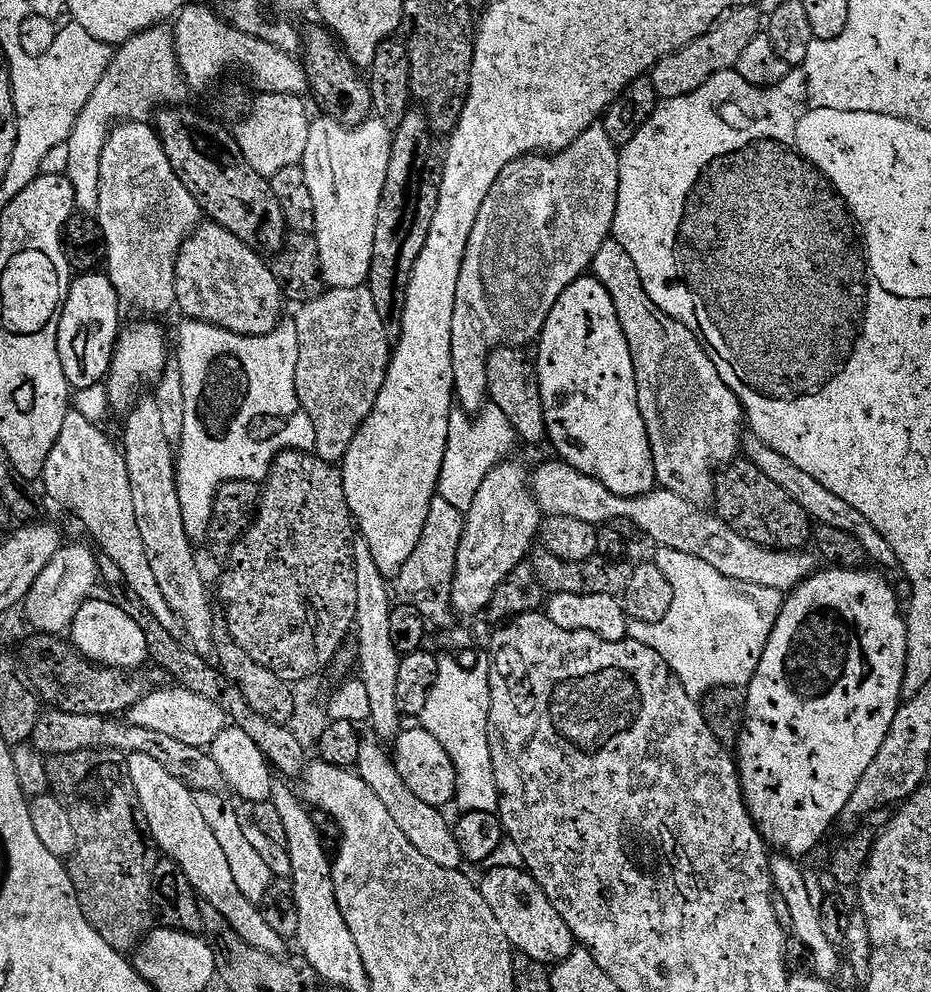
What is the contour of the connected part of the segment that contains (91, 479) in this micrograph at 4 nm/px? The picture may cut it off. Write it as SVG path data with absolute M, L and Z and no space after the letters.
M70 410L66 414L66 422L62 422L62 434L58 434L58 442L54 442L54 450L50 450L44 463L42 483L62 507L69 508L84 523L85 530L100 543L99 551L114 560L125 574L129 589L145 603L154 618L170 634L179 637L182 632L180 620L162 596L146 558L134 514L126 458L117 441L112 441L102 429L100 424L90 422L90 418L82 418L82 414Z

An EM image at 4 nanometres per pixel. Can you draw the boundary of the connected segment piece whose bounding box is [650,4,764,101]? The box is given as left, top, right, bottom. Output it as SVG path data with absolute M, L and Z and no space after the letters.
M749 4L725 13L713 25L711 31L699 36L692 43L660 59L650 72L650 79L659 99L673 100L686 97L700 89L714 73L733 69L742 51L761 33L763 15L757 5Z

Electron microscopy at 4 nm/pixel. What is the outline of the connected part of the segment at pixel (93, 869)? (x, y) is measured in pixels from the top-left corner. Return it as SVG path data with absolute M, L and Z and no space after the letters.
M99 748L50 756L47 757L45 766L51 795L55 796L66 814L70 814L70 826L74 826L76 851L72 853L66 867L74 882L82 914L90 922L90 926L98 930L98 934L108 936L108 940L116 940L112 948L121 954L131 953L131 940L137 934L147 936L154 927L152 874L158 859L156 841L152 839L148 828L112 828L112 778L118 778L112 774L125 763L125 757L121 753Z

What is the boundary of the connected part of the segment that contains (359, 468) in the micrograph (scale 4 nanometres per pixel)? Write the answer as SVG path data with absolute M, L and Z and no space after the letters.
M370 413L358 434L354 434L350 450L346 450L342 461L346 502L359 535L385 578L400 575L402 566L406 566L410 554L414 554L414 546L418 546L418 538L422 538L430 502L440 487L440 471L447 445L448 431L444 428L382 428L382 414Z

